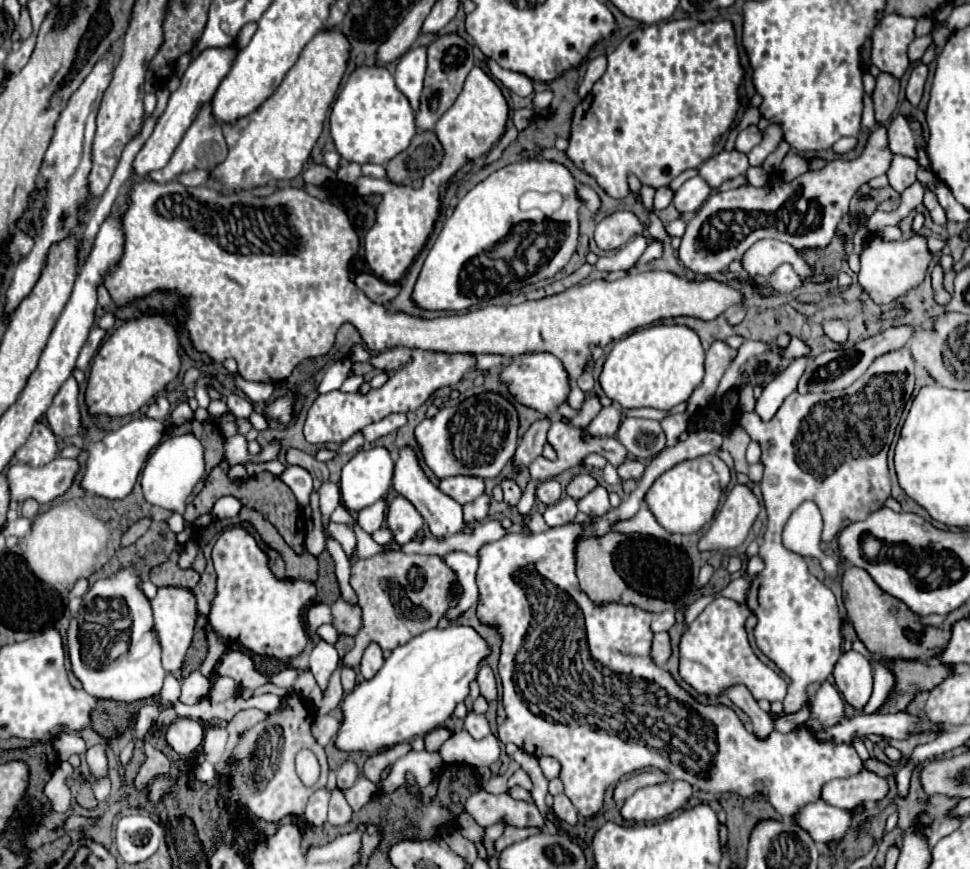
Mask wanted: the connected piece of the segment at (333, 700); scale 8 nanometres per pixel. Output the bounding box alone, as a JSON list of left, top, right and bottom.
[315,672,343,716]

